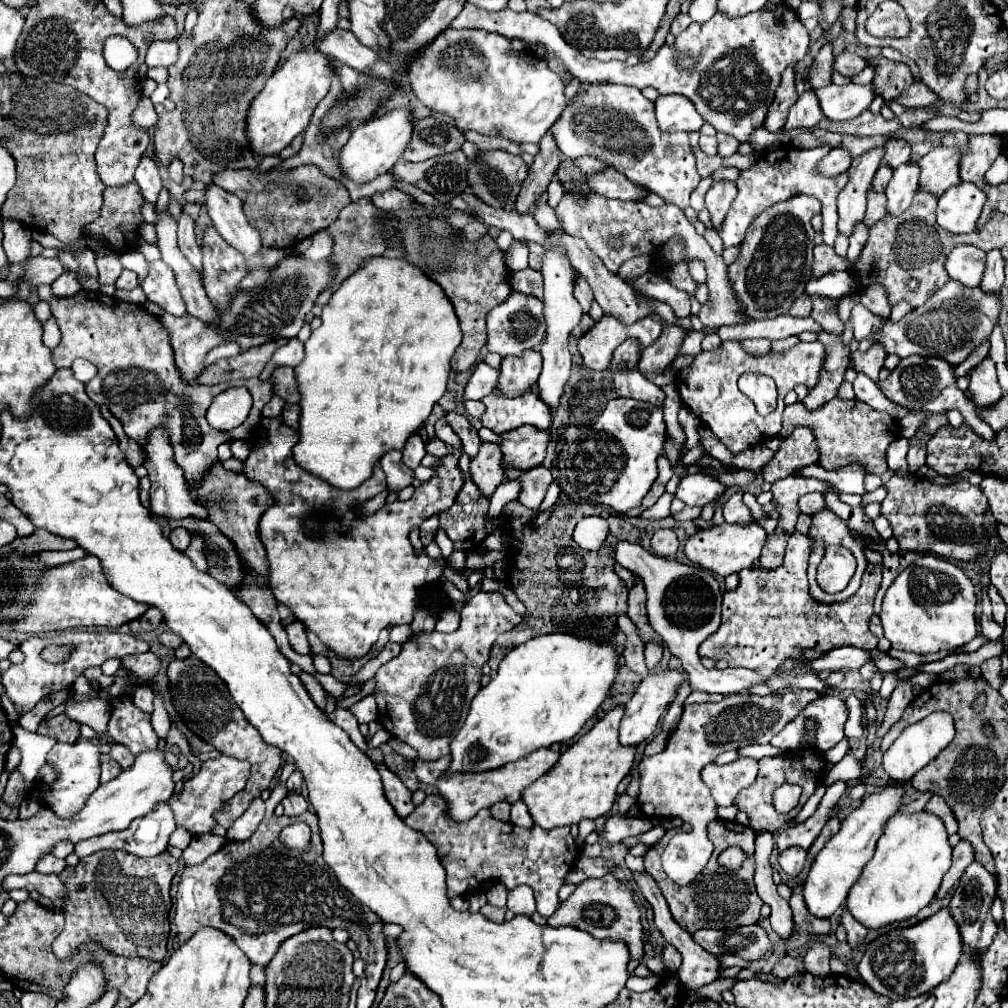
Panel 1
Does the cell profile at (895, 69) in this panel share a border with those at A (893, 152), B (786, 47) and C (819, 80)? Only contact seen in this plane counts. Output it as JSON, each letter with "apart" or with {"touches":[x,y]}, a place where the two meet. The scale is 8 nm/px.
{"A":"apart","B":"apart","C":"apart"}

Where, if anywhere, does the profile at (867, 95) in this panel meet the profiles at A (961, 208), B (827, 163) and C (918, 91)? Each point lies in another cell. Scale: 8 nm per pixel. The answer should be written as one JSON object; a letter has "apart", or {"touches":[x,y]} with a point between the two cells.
{"A":"apart","B":"apart","C":"apart"}

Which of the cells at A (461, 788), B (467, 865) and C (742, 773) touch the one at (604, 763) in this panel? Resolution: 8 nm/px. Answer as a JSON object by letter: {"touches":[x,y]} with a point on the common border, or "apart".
{"A":{"touches":[540,775]},"B":{"touches":[549,828]},"C":"apart"}

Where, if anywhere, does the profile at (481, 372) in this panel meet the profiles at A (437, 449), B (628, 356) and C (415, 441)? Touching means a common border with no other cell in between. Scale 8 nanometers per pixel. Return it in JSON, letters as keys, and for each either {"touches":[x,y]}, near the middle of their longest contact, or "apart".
{"A":"apart","B":"apart","C":"apart"}

